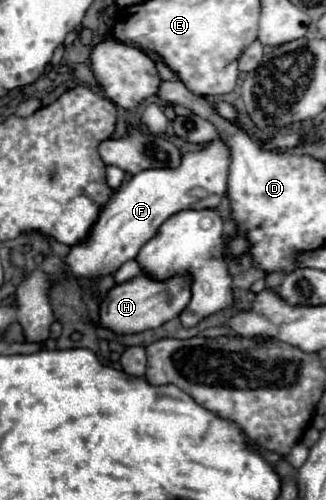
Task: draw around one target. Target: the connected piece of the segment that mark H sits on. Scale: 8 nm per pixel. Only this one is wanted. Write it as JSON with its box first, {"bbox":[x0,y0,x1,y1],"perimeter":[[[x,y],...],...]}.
{"bbox":[100,274,192,334],"perimeter":[[[142,274],[128,282],[116,284],[100,304],[102,326],[114,330],[116,334],[130,334],[158,328],[164,322],[178,318],[182,310],[186,310],[186,306],[190,304],[190,282],[192,278],[188,274],[174,274],[174,278],[166,280],[156,280]]]}

